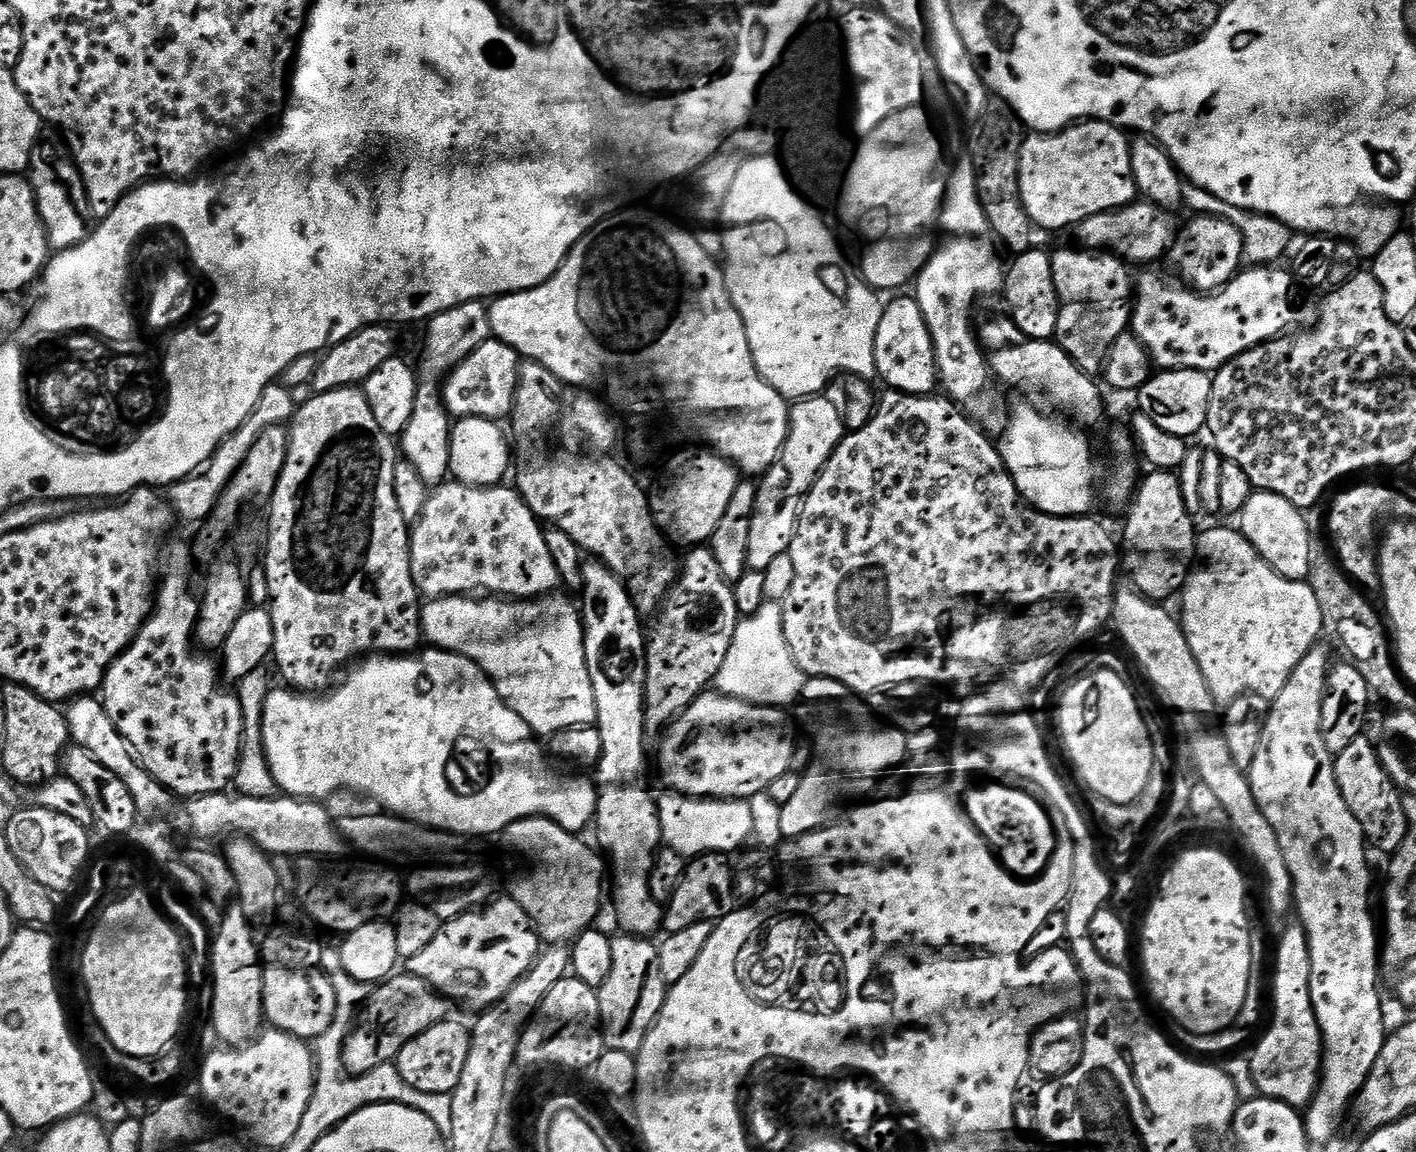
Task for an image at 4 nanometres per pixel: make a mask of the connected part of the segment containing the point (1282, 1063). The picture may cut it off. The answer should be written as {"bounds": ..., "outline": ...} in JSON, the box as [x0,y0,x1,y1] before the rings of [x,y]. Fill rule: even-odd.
{"bounds":[1250,923,1324,1110],"outline":[[[1299,923],[1292,925],[1280,936],[1280,949],[1276,952],[1276,981],[1271,981],[1270,992],[1276,995],[1276,1013],[1268,1033],[1250,1052],[1252,1073],[1259,1095],[1269,1100],[1281,1100],[1297,1110],[1307,1109],[1312,1095],[1320,1085],[1324,1043],[1310,998],[1310,954],[1308,935]]]}

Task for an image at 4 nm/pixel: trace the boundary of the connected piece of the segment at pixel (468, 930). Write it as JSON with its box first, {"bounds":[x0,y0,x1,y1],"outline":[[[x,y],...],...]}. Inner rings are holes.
{"bounds":[406,894,542,1014],"outline":[[[504,894],[501,900],[493,899],[483,908],[443,921],[438,934],[434,934],[434,939],[420,953],[414,954],[414,958],[406,961],[406,972],[407,975],[422,978],[453,1005],[461,1004],[462,1007],[469,1008],[472,1014],[479,1014],[497,1004],[507,994],[510,986],[514,986],[514,982],[518,982],[518,978],[522,978],[522,974],[526,974],[530,966],[534,966],[541,951],[542,941],[536,925],[511,895]]]}

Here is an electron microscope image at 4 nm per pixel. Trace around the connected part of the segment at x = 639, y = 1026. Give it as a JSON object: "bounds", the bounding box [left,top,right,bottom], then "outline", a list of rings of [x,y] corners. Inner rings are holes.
{"bounds":[596,934,670,1056],"outline":[[[631,934],[617,935],[612,942],[614,962],[606,982],[598,989],[596,997],[600,1007],[600,1031],[604,1034],[604,1046],[609,1052],[621,1052],[635,1056],[642,1050],[642,1042],[646,1042],[646,1034],[654,1026],[658,1014],[668,996],[670,985],[662,978],[662,970],[658,966],[659,947],[651,939]]]}

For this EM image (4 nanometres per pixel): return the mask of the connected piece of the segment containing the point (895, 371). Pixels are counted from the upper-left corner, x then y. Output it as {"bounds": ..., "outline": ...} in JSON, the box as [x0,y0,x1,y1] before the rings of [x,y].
{"bounds":[874,296,937,396],"outline":[[[900,296],[883,305],[884,313],[878,322],[878,334],[874,342],[876,376],[888,383],[889,389],[911,396],[930,396],[937,391],[936,358],[934,342],[922,318],[918,302],[911,296]]]}

